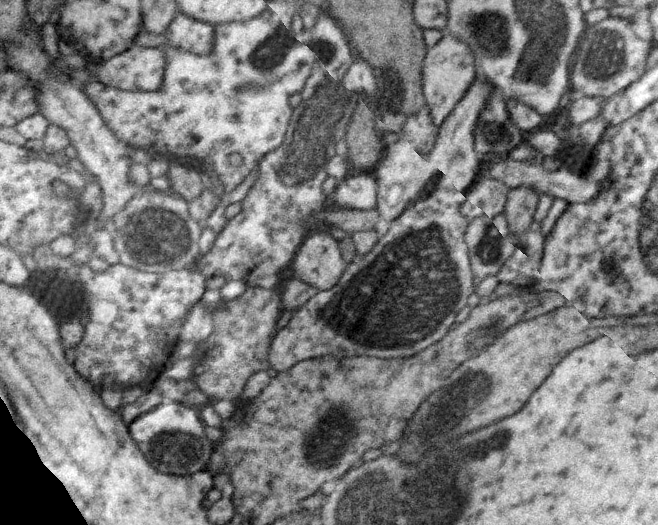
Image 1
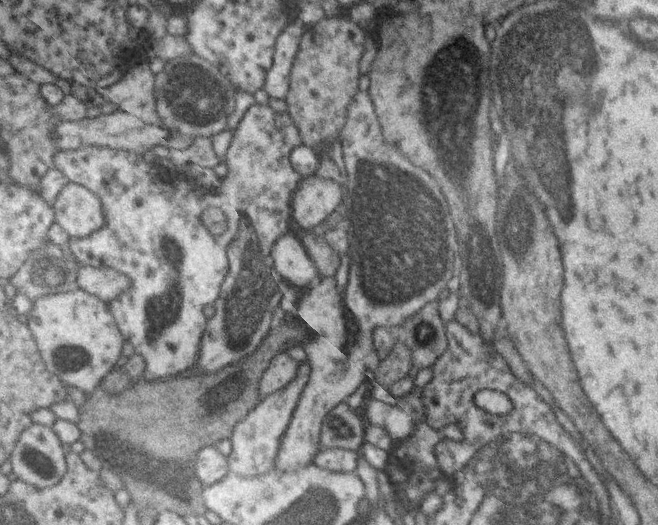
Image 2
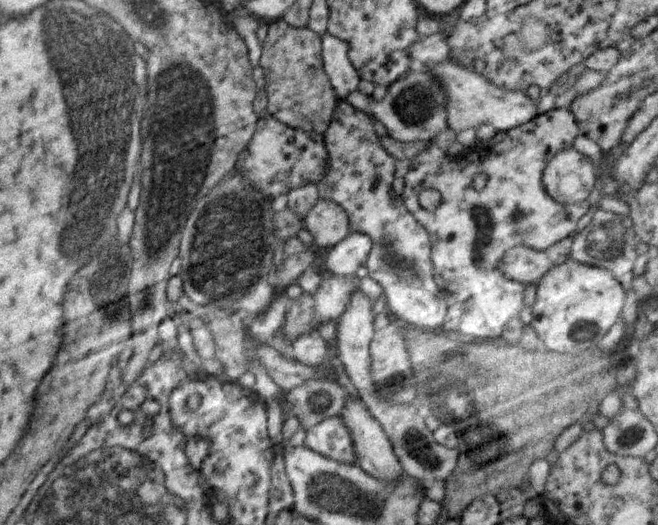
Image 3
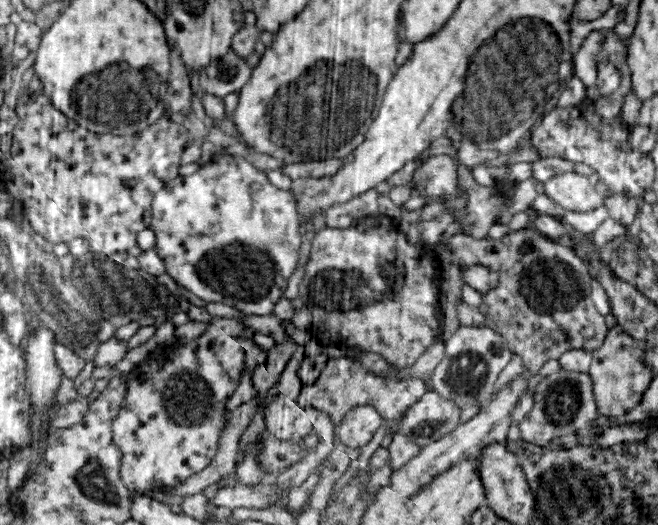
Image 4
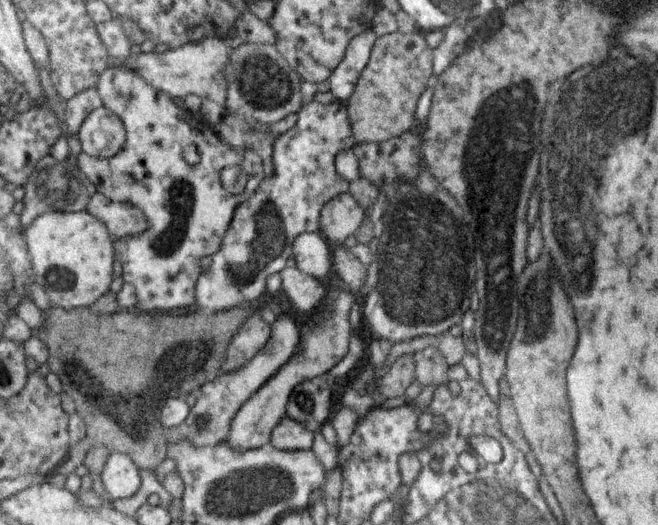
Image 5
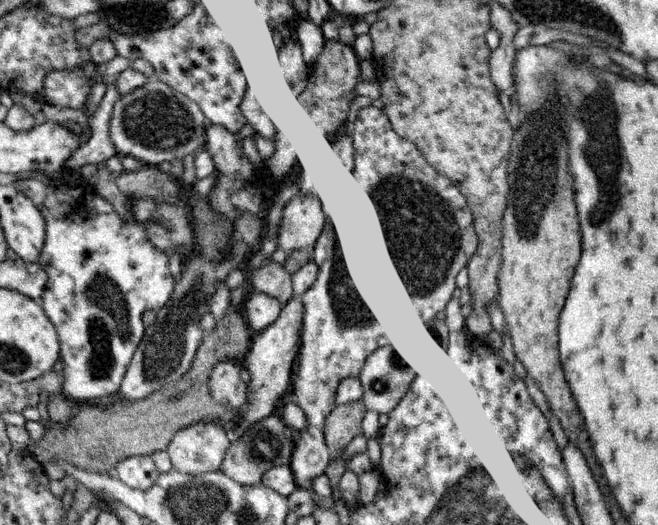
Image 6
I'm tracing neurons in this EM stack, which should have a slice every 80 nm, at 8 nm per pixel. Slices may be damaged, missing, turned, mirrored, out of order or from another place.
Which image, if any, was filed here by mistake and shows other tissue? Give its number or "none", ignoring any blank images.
4

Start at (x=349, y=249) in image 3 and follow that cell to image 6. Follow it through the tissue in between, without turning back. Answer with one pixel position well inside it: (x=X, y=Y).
(x=262, y=311)

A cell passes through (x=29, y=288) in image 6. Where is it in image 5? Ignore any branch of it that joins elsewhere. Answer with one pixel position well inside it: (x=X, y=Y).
(x=126, y=221)

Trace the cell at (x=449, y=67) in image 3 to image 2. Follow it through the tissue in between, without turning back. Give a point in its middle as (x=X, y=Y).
(x=133, y=99)

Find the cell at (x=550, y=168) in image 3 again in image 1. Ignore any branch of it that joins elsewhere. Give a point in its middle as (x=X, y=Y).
(x=142, y=70)

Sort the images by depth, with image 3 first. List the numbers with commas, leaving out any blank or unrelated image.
3, 5, 2, 1, 6

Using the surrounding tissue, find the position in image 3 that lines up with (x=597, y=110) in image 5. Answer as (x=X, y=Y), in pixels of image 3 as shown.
(x=93, y=59)

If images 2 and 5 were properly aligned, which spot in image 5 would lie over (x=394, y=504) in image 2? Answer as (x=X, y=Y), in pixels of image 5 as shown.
(x=337, y=491)

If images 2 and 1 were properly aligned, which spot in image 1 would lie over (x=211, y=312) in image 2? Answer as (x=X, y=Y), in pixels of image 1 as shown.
(x=302, y=101)

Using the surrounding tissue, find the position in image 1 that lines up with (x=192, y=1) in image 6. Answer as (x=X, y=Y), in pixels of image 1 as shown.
(x=79, y=338)

